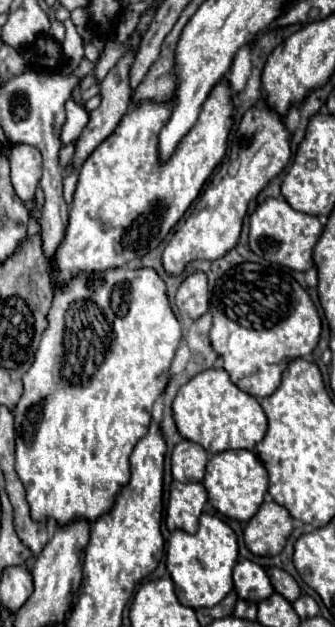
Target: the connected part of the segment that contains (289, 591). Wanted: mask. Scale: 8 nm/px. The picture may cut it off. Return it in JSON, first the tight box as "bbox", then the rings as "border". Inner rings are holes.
{"bbox":[266,568,300,602],"border":[[[268,568],[266,572],[270,574],[270,582],[272,582],[274,590],[276,590],[278,594],[282,594],[288,602],[294,602],[294,600],[300,596],[300,588],[298,588],[296,580],[294,580],[290,574],[286,574],[286,572],[280,570],[280,568]]]}

